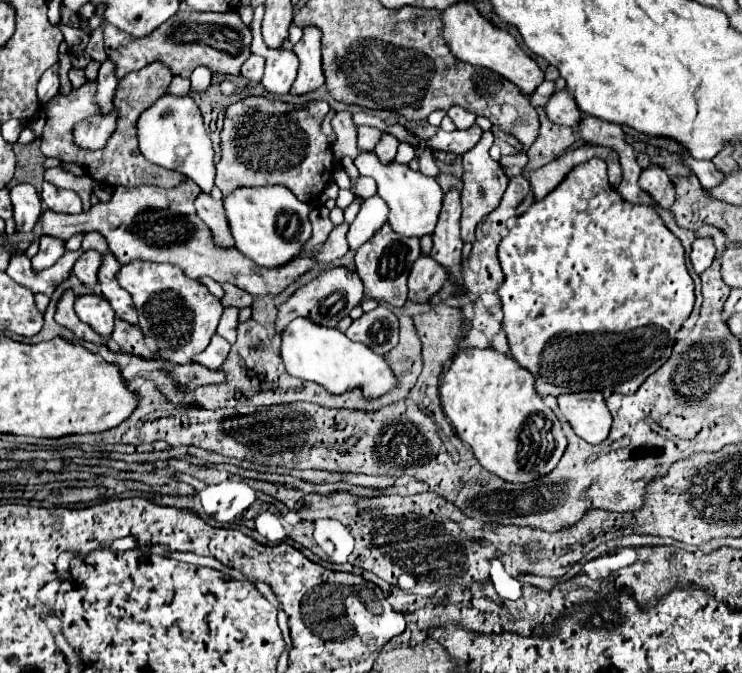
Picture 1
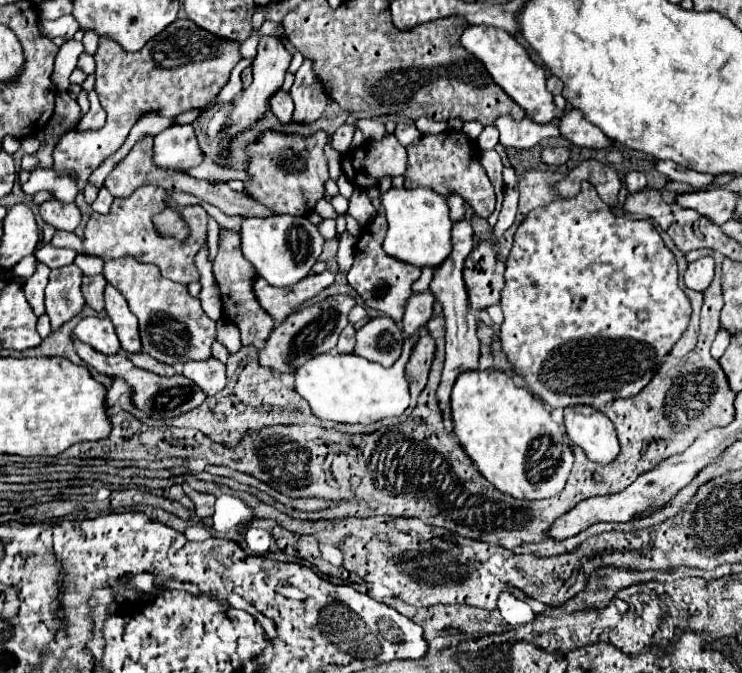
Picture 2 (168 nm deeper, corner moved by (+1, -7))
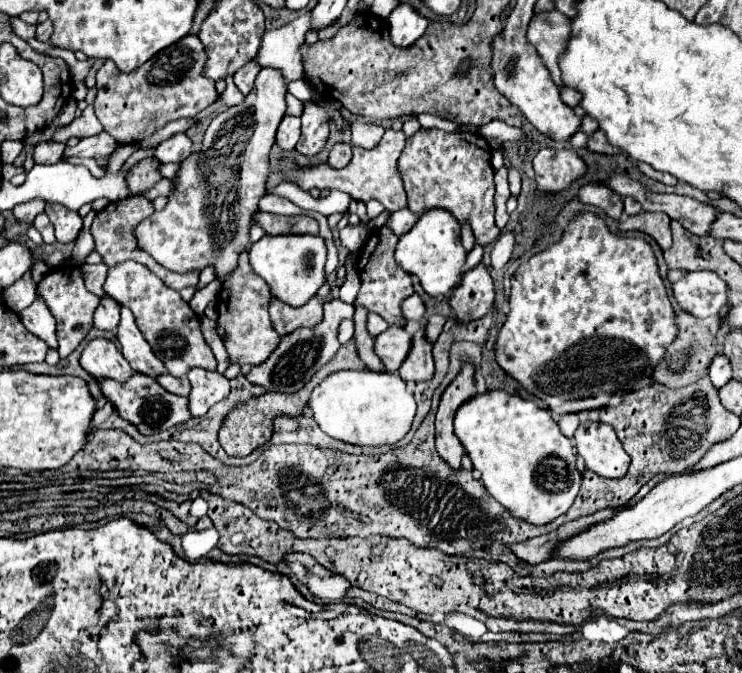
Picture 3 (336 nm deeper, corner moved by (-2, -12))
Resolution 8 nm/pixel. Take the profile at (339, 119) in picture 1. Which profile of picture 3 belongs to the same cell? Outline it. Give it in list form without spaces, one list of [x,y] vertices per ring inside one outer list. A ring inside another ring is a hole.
[[[334,144],[334,148],[330,150],[330,156],[328,156],[328,164],[332,168],[344,168],[352,158],[352,150],[350,150],[350,144]]]

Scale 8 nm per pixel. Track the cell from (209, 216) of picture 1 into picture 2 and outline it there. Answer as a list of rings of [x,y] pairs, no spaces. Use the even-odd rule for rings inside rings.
[[[223,229],[219,231],[219,251],[213,259],[213,275],[219,283],[221,289],[221,299],[223,299],[223,313],[227,319],[231,319],[239,331],[241,331],[241,343],[243,345],[251,345],[251,343],[259,343],[265,341],[271,333],[271,329],[275,327],[275,321],[271,319],[269,313],[265,313],[261,309],[261,305],[257,303],[255,295],[253,295],[253,277],[255,277],[255,269],[251,267],[251,263],[243,257],[241,249],[239,249],[239,233],[231,231],[231,229]]]

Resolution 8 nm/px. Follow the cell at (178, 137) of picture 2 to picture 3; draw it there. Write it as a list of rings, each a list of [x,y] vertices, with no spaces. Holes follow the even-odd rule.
[[[174,134],[154,150],[154,158],[158,162],[182,162],[190,152],[192,140],[186,134]]]

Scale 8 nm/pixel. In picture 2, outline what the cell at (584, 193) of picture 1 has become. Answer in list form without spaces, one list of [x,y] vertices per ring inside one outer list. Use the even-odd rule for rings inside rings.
[[[581,183],[581,191],[575,199],[563,199],[553,201],[547,207],[539,207],[527,215],[527,219],[519,225],[513,241],[513,249],[505,261],[505,287],[501,293],[501,309],[505,315],[505,321],[499,331],[501,349],[507,355],[509,363],[513,365],[513,371],[521,375],[533,395],[537,395],[543,403],[549,407],[569,407],[569,405],[593,405],[603,407],[605,403],[613,399],[627,399],[635,397],[659,371],[659,365],[663,357],[671,351],[671,347],[677,343],[677,339],[687,329],[687,323],[691,319],[691,303],[685,295],[685,291],[679,287],[679,273],[677,273],[677,259],[675,255],[665,247],[661,235],[651,225],[649,219],[625,219],[621,215],[615,215],[609,205],[605,205],[595,187],[591,183]],[[579,343],[579,351],[585,357],[575,357],[575,347]]]

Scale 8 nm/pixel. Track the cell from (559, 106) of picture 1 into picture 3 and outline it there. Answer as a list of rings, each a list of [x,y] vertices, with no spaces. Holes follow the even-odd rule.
[[[602,130],[594,132],[588,140],[588,150],[592,152],[598,152],[598,154],[620,154],[622,150],[616,148],[616,146],[610,146],[608,140],[606,140],[606,134]]]

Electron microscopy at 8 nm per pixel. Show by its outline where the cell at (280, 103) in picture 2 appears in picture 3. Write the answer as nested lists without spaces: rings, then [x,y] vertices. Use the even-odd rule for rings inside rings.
[[[292,116],[282,118],[276,134],[276,144],[282,150],[294,150],[298,140],[300,140],[300,118],[292,118]]]

